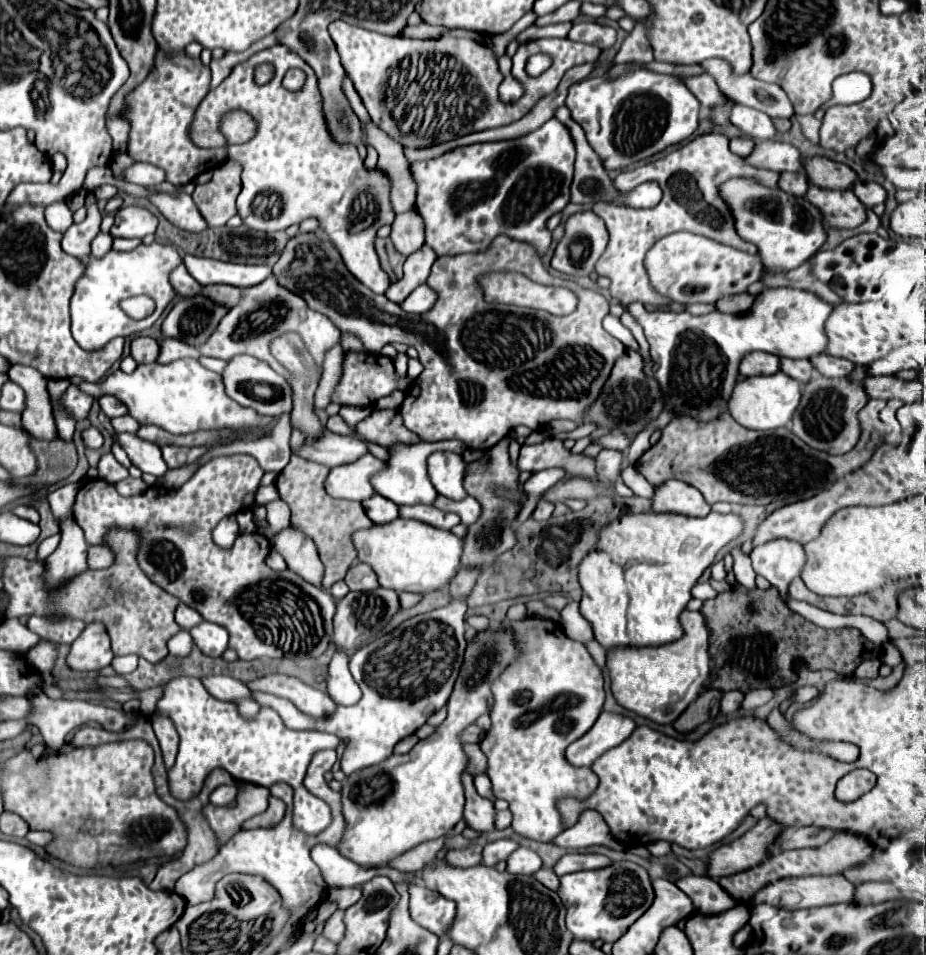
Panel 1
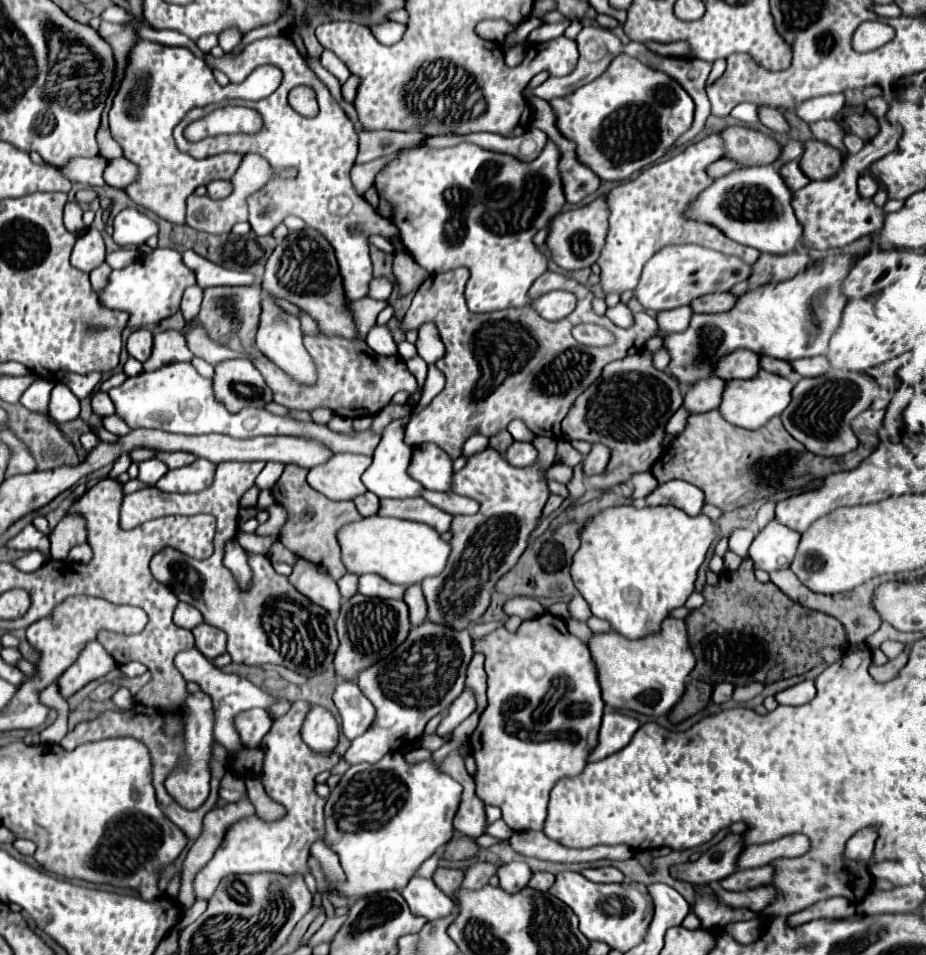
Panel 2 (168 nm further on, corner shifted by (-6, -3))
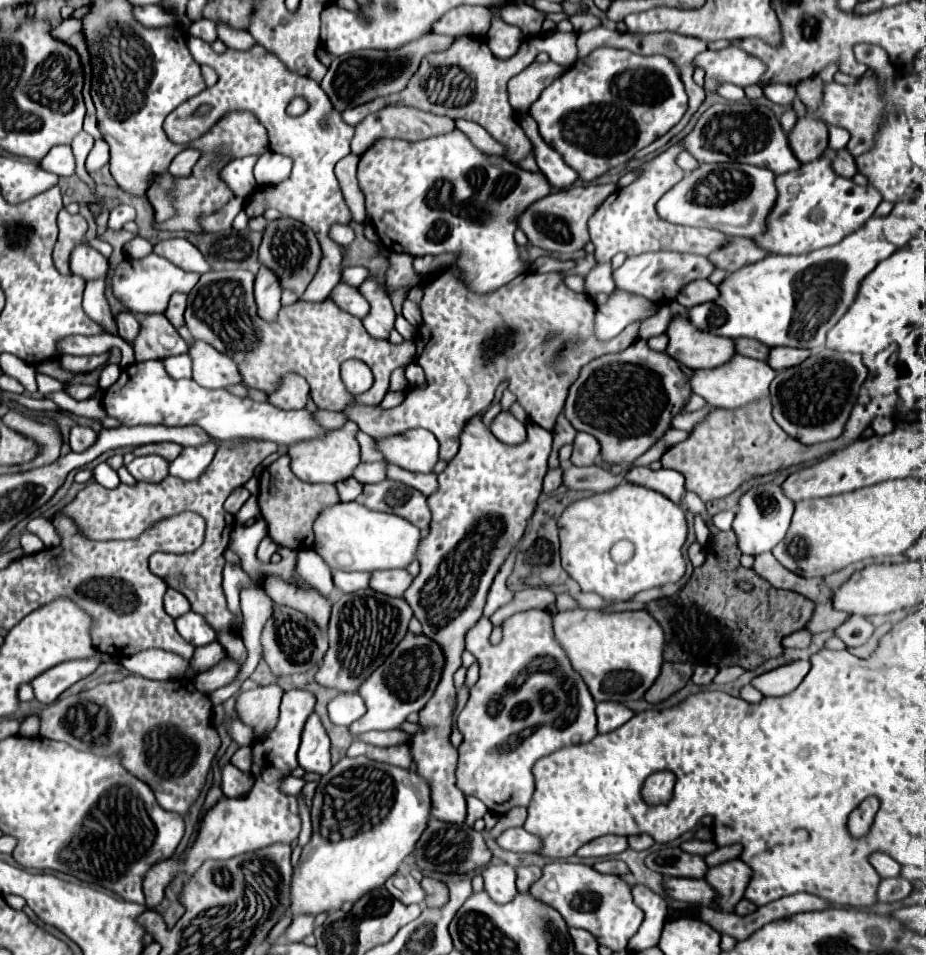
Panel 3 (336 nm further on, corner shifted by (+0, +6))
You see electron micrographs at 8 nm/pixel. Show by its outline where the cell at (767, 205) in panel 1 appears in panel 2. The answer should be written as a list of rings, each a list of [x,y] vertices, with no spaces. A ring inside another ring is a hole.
[[[790,140],[776,162],[766,166],[742,168],[732,174],[726,174],[712,182],[690,206],[688,216],[700,222],[708,222],[718,226],[728,238],[738,244],[752,246],[760,252],[768,254],[790,254],[800,252],[804,248],[804,228],[800,226],[794,210],[792,210],[792,192],[786,188],[780,178],[780,166],[801,157],[803,145]]]

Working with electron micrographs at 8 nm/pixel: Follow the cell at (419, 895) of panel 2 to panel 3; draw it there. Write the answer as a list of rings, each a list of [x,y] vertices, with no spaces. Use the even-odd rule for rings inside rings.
[[[394,873],[386,881],[386,889],[392,893],[392,897],[396,897],[398,901],[402,901],[406,905],[424,901],[424,891],[422,891],[420,883],[408,873]]]

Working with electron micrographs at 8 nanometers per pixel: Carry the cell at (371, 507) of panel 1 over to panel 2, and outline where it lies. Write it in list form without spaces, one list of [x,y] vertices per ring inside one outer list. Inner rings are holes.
[[[366,492],[358,498],[354,498],[354,504],[362,516],[376,516],[378,508],[380,508],[380,498],[376,498],[376,494],[372,494],[372,492]]]

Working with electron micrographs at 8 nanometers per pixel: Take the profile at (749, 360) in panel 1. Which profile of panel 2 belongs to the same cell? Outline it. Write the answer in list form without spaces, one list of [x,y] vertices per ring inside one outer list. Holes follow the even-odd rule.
[[[736,350],[724,356],[716,366],[716,376],[724,380],[754,378],[760,372],[760,356],[750,350]]]

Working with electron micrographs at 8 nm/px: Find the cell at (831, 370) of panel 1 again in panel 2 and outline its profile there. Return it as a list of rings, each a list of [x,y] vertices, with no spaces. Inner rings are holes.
[[[814,356],[814,358],[800,358],[792,362],[792,368],[804,376],[804,378],[812,378],[812,376],[820,376],[826,374],[830,370],[830,362],[826,356]]]

